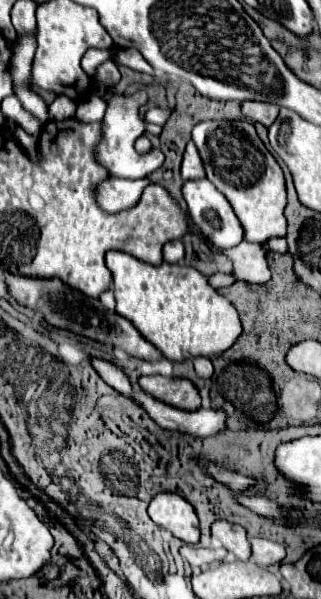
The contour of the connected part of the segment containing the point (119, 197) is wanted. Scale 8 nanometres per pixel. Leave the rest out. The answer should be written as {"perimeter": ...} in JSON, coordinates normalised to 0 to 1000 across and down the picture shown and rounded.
{"perimeter":[[[333,297],[308,307],[296,307],[296,337],[315,351],[340,357],[364,357],[377,351],[396,351],[421,337],[433,337],[445,314],[464,307],[458,297],[433,301],[383,301],[383,297]]]}

